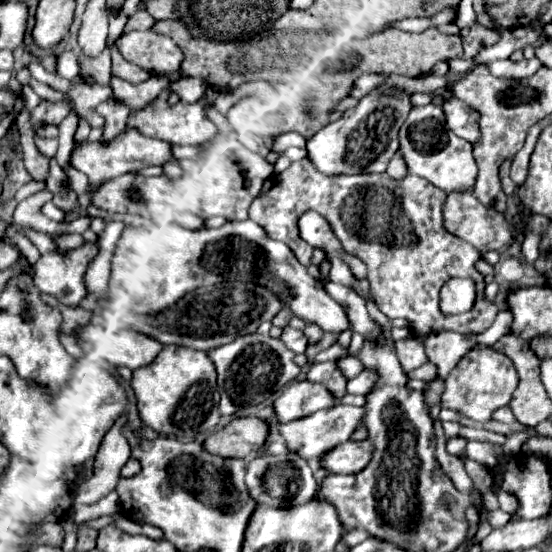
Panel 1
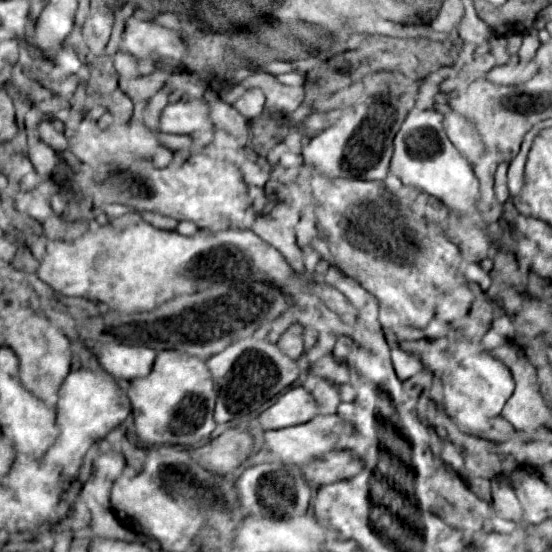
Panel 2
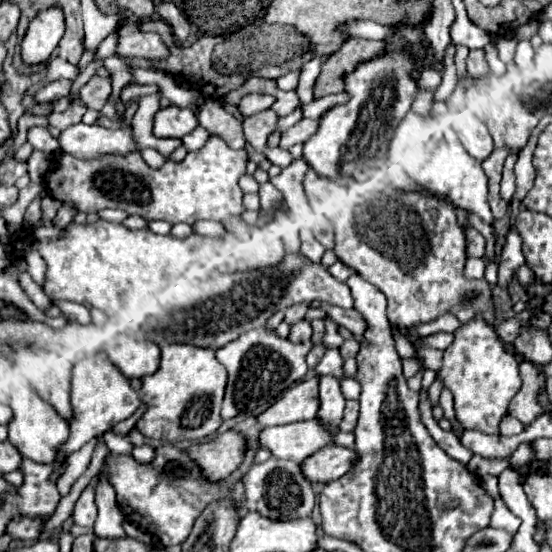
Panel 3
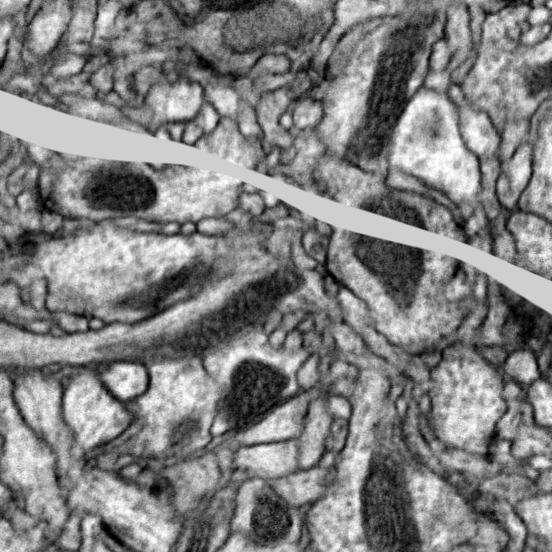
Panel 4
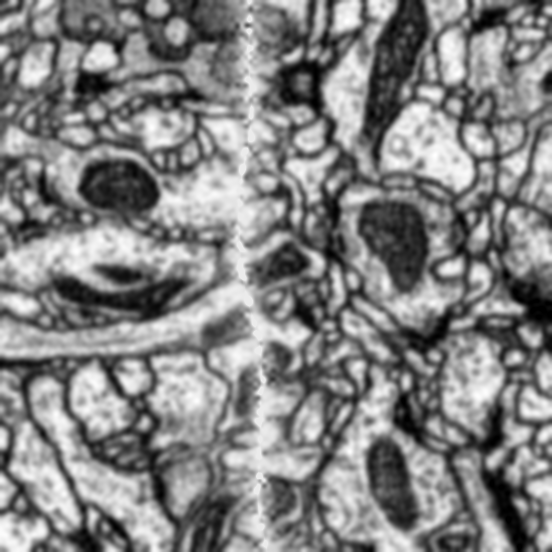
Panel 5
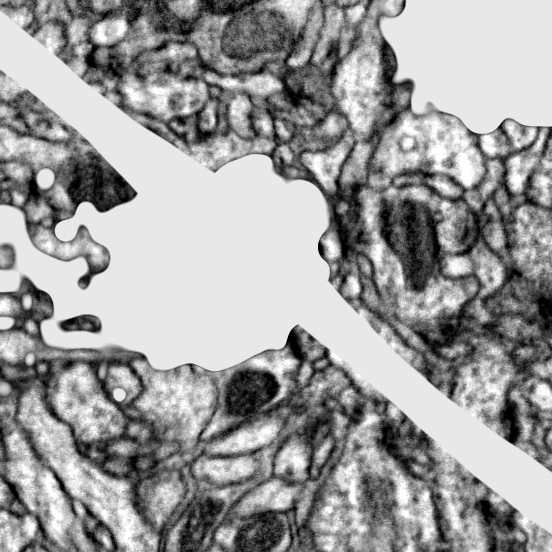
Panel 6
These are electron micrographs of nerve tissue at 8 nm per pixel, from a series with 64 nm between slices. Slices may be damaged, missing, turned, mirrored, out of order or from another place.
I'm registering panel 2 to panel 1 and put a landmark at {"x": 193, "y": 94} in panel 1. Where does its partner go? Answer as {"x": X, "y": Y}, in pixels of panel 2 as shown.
{"x": 198, "y": 87}

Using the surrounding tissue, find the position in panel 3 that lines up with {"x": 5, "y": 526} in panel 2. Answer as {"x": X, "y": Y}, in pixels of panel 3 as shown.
{"x": 12, "y": 522}

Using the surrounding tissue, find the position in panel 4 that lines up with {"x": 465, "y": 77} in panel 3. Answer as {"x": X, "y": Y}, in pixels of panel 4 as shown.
{"x": 480, "y": 42}

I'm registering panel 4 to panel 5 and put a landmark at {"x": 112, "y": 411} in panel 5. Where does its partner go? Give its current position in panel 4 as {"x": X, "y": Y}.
{"x": 107, "y": 416}

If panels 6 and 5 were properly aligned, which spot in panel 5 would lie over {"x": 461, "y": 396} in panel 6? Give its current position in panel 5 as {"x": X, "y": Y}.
{"x": 448, "y": 400}

